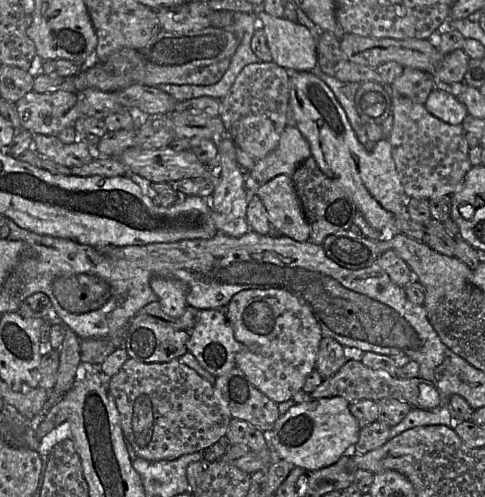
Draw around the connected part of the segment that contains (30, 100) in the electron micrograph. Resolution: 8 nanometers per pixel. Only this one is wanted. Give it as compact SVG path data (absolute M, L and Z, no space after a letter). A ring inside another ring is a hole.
M34 91L15 102L23 129L32 134L57 137L58 134L84 117L78 106L76 92L57 91L41 94Z

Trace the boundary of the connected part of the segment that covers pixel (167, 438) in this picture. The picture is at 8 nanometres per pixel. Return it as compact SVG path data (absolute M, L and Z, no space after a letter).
M129 358L119 372L109 378L109 391L119 411L124 436L140 458L153 462L174 460L225 440L231 417L216 397L213 385L178 359L165 363L142 363Z

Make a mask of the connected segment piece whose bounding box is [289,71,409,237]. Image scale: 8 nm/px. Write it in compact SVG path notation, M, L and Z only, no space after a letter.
M312 71L289 72L289 82L289 107L293 111L295 127L299 129L308 142L311 155L320 169L351 197L357 211L364 216L372 228L389 237L399 234L397 220L408 217L409 197L406 195L397 173L390 142L387 139L379 140L375 143L372 151L367 150L359 142L334 93Z

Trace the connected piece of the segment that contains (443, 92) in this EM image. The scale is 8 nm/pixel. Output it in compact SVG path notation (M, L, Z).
M445 88L432 90L424 107L436 118L451 125L461 124L468 116L465 105Z

